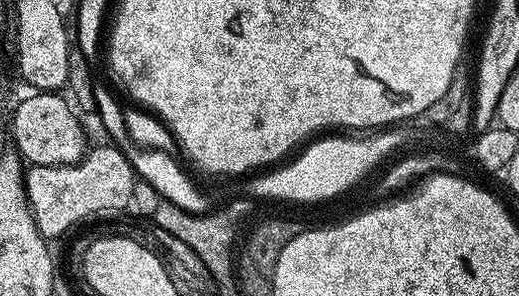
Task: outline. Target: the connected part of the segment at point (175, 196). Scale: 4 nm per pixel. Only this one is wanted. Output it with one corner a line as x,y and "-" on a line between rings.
102,83
96,84
94,95
97,107
96,112
101,117
101,121
107,129
110,140
117,147
126,149
126,157
130,161
131,167
134,168
136,176
147,181
153,189
156,189
160,198
172,201
173,205
180,206
186,212
206,214
211,207
208,197
197,189
196,185
183,171
182,167
173,159
174,156
167,151
146,149
132,145
126,131
123,107
120,107
114,95

